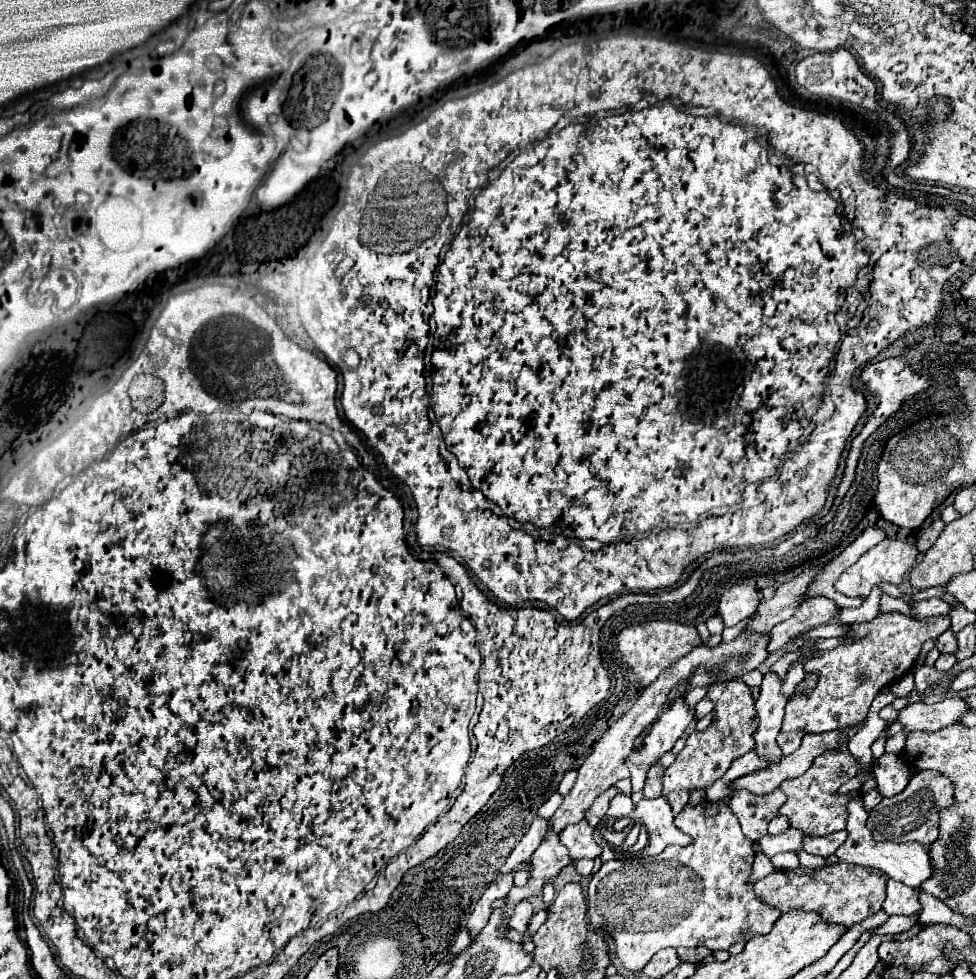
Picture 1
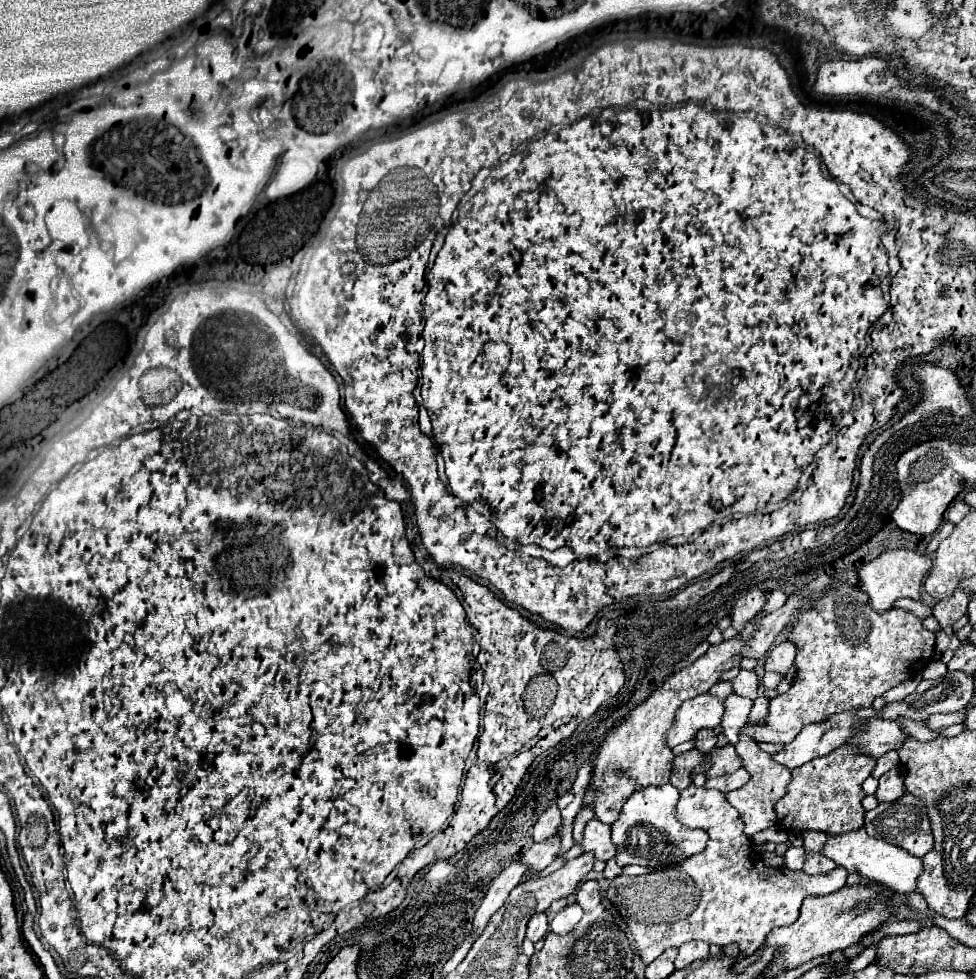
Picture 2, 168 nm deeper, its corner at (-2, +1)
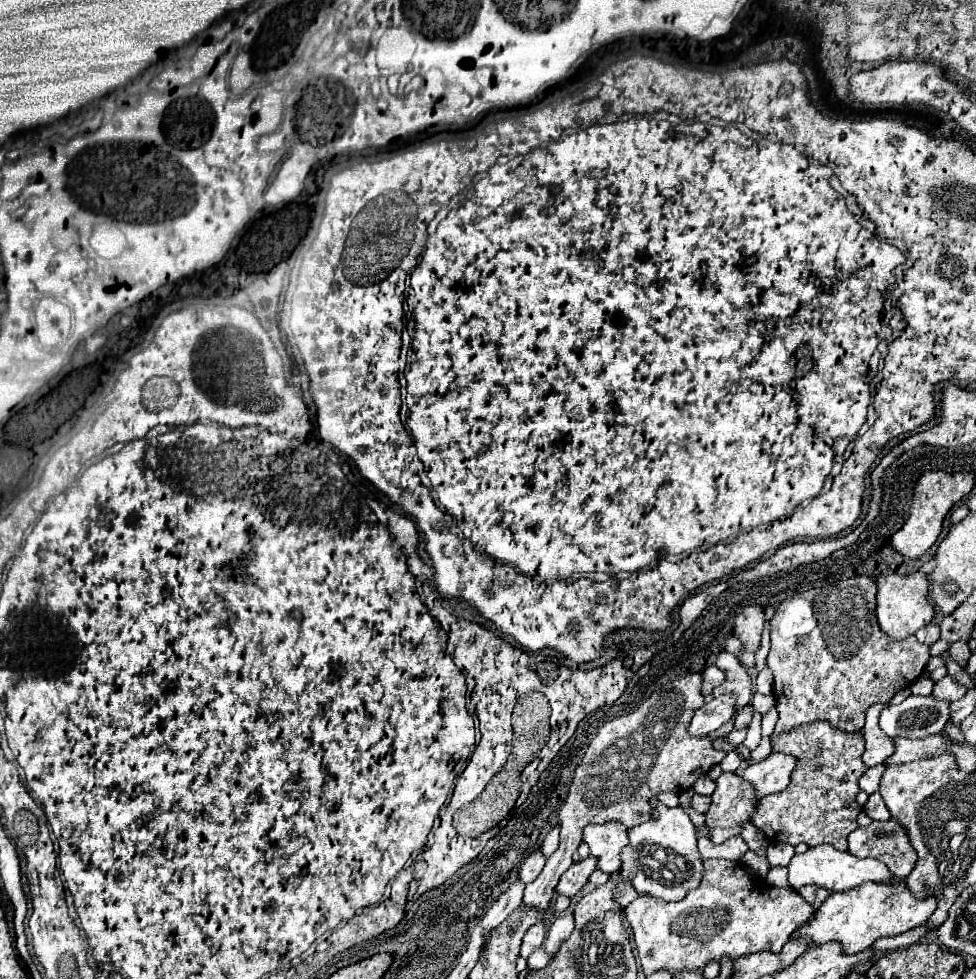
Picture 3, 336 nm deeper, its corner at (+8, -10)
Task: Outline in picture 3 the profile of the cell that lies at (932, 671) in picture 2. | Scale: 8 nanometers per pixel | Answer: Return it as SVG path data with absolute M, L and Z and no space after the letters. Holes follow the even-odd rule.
M922 675L922 677L916 679L916 683L910 687L910 691L912 691L914 695L930 695L930 693L932 693L932 687L934 687L934 681L932 681L930 677Z

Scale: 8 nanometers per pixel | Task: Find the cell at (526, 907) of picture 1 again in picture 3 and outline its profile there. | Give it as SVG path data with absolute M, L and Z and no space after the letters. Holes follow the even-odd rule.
M540 921L540 923L532 925L532 927L526 931L526 935L524 935L524 939L522 939L520 957L524 957L524 959L526 959L532 951L540 949L540 947L542 947L542 943L544 943L544 939L546 939L546 927L544 927L544 923Z

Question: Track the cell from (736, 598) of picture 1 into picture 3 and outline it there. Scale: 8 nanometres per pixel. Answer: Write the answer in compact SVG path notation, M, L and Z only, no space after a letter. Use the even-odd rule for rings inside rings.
M758 605L744 607L734 619L734 635L742 641L744 649L756 653L764 629L764 609Z

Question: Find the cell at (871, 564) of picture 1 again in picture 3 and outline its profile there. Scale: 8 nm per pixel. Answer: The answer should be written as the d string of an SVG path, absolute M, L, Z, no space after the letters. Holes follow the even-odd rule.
M922 571L910 575L898 573L882 573L876 577L876 619L882 631L886 631L892 639L904 639L914 635L920 627L928 625L934 617L934 607L928 603L928 579Z

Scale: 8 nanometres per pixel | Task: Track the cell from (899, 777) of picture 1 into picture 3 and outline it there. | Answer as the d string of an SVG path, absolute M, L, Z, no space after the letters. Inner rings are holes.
M872 793L866 801L866 805L862 807L862 811L870 817L870 819L876 819L876 821L886 821L890 819L890 811L886 811L886 805L882 803L882 797L876 793Z

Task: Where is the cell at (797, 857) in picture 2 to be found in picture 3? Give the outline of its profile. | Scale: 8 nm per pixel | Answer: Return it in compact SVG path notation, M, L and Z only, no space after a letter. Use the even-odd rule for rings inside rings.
M816 845L810 847L802 855L794 855L790 865L788 865L788 881L792 889L800 889L802 885L818 885L826 887L830 891L850 891L862 885L862 881L874 881L874 883L892 883L892 873L890 869L880 863L874 857L860 859L848 851L838 851L832 845Z

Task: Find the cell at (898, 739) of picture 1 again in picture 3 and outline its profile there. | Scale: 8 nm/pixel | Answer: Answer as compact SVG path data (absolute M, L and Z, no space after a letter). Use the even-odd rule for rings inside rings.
M884 763L870 767L870 769L860 777L860 789L866 791L868 795L874 793L874 791L878 791L878 787L880 787L880 779L882 779L884 771L886 771L886 765L884 765Z

